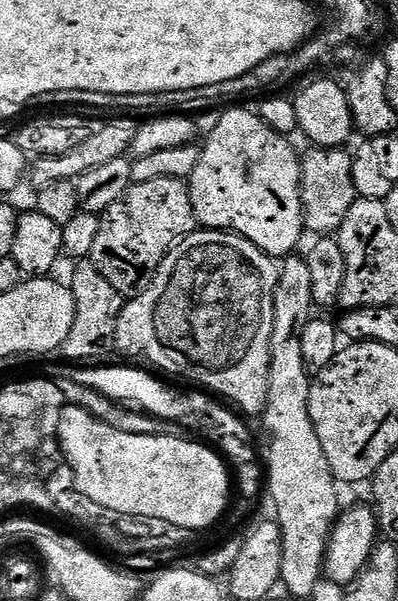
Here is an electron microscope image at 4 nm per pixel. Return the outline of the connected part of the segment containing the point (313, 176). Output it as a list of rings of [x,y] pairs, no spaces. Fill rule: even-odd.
[[[325,146],[308,149],[308,154],[302,155],[301,168],[301,204],[303,205],[303,225],[315,236],[331,236],[341,228],[349,208],[353,208],[356,191],[353,184],[352,151],[341,146]]]

